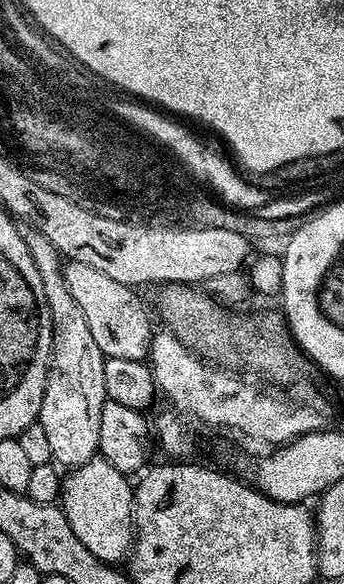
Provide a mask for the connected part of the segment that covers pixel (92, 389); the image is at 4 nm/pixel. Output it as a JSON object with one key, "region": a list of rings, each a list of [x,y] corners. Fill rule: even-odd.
{"region":[[[30,227],[22,230],[25,247],[33,257],[51,315],[51,366],[45,379],[45,395],[41,399],[41,411],[37,424],[45,429],[52,452],[51,460],[56,466],[70,471],[89,463],[99,453],[101,435],[101,411],[108,400],[105,391],[105,358],[101,347],[89,332],[89,322],[81,307],[65,287],[63,278],[64,258],[45,235]],[[64,465],[64,466],[63,466]]]}

